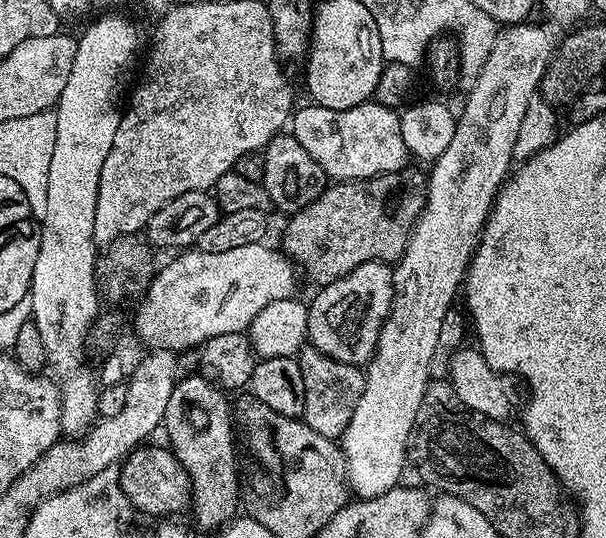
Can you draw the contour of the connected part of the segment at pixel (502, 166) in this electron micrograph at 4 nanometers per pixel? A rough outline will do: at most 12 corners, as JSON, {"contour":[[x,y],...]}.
{"contour":[[497,35],[427,173],[344,425],[348,486],[401,483],[443,318],[558,52]]}

